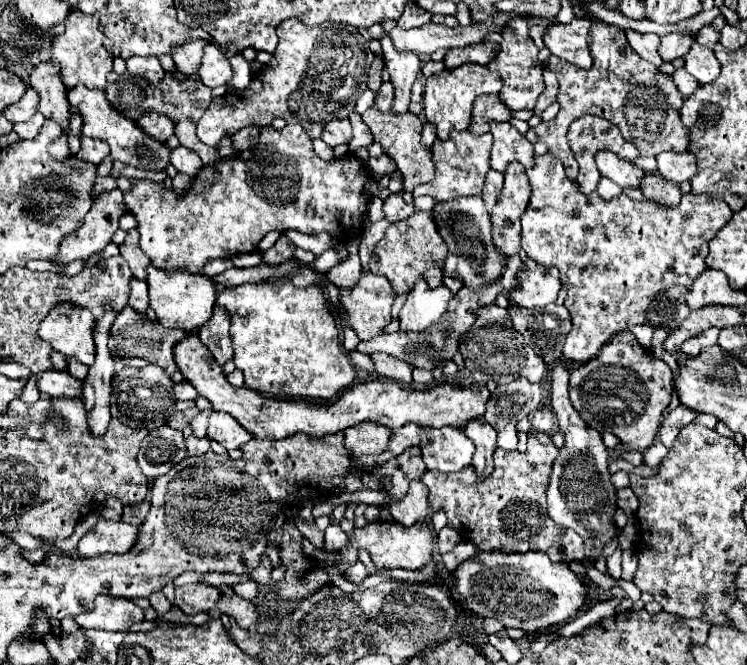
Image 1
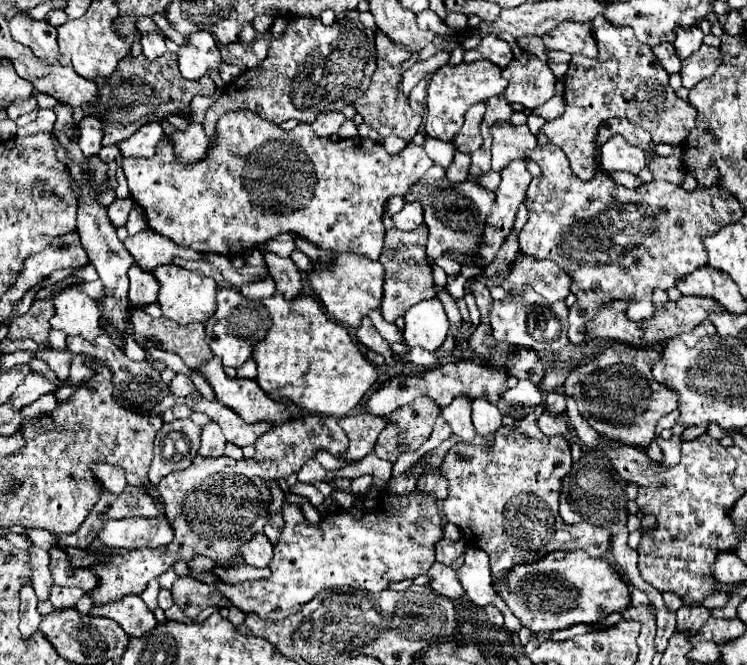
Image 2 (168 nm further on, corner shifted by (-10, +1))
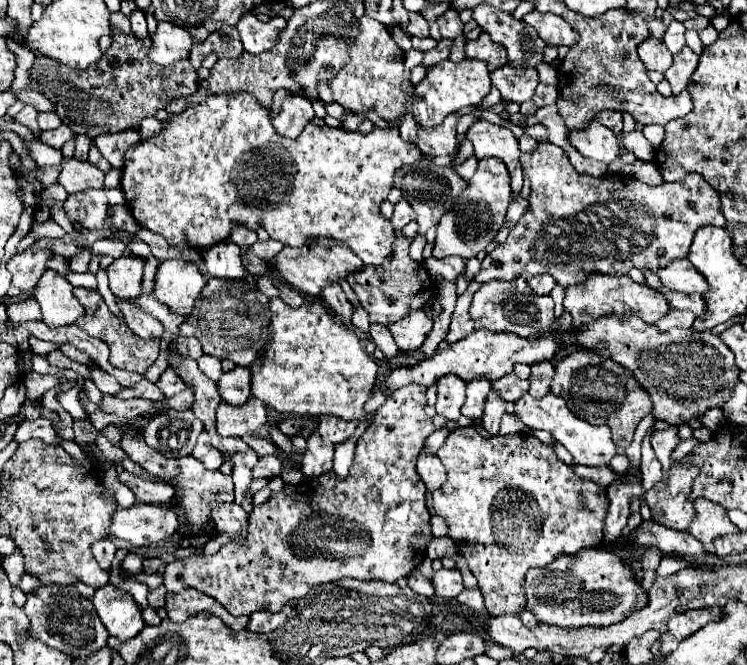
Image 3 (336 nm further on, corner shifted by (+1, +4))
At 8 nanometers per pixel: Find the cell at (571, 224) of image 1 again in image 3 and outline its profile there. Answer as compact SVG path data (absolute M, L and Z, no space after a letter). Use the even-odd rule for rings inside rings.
M539 142L539 148L535 150L535 152L531 152L531 154L521 154L521 166L523 166L523 170L527 172L527 176L529 176L529 180L531 180L531 196L529 196L529 202L531 202L531 208L525 212L525 216L521 216L521 220L517 222L517 226L511 230L511 234L507 236L507 240L501 244L501 246L497 246L491 254L487 254L485 258L483 258L483 262L481 262L481 270L479 270L479 274L475 274L473 276L473 280L475 282L479 282L479 284L483 284L483 282L487 282L487 280L513 280L513 278L519 278L519 276L523 276L523 278L533 278L533 276L537 276L537 274L551 274L555 280L557 280L557 284L561 284L563 288L567 288L567 286L573 286L573 284L579 284L581 280L585 280L583 276L589 276L591 272L601 272L601 274L627 274L631 268L639 268L639 270L643 270L643 268L649 268L649 270L657 270L661 264L667 264L669 260L673 260L673 258L685 258L687 254L689 254L689 246L691 246L691 240L693 240L693 236L695 236L695 232L697 232L697 228L701 228L701 226L723 226L725 224L725 218L721 216L721 212L719 212L719 208L717 208L717 192L709 186L709 184L705 184L705 180L701 180L701 176L697 176L697 174L689 174L689 176L685 176L683 180L679 180L679 182L665 182L665 184L661 184L661 186L647 186L647 184L643 184L643 182L639 182L639 180L631 180L631 178L621 178L621 176L617 176L617 174L605 174L605 176L599 176L599 178L595 178L595 176L589 176L589 174L579 174L575 168L573 168L573 164L569 162L569 158L567 158L567 154L559 148L559 146L555 146L555 144L551 144L551 142Z

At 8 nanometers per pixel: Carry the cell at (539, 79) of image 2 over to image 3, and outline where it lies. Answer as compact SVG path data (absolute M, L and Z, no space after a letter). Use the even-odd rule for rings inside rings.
M539 84L537 90L535 90L535 96L533 96L533 102L537 106L547 106L547 104L555 104L559 98L559 90L557 86L547 86L547 84Z

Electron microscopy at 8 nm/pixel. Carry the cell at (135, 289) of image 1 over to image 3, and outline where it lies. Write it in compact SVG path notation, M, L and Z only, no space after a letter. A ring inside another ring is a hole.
M123 256L109 268L109 288L115 296L129 296L129 300L141 294L141 276L145 260L139 256Z

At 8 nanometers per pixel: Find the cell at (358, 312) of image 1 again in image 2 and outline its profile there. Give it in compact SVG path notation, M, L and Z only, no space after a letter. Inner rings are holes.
M340 253L334 259L334 267L328 269L316 269L310 273L310 285L324 303L330 317L344 323L346 327L358 329L362 319L370 315L370 311L380 309L382 297L384 297L384 267L380 261L372 261L358 253Z

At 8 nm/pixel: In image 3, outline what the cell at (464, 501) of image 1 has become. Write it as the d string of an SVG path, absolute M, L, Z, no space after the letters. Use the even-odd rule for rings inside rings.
M465 426L465 428L457 428L449 434L447 442L437 450L437 456L439 460L443 462L445 470L447 470L447 482L435 490L431 494L431 504L433 504L433 510L445 518L445 522L449 524L449 538L457 542L457 550L465 556L467 560L467 566L469 570L473 572L473 576L477 578L479 582L479 588L485 596L485 606L489 610L489 614L493 616L499 616L499 614L509 614L509 612L515 612L515 614L521 614L525 612L525 606L527 606L527 598L525 598L525 590L523 590L523 582L525 582L525 574L529 568L541 568L541 566L547 566L551 564L559 554L577 554L581 548L591 548L591 546L599 546L601 542L601 536L603 536L603 520L605 520L605 514L607 514L607 508L609 508L609 498L607 498L607 488L601 488L597 486L593 480L585 480L585 478L579 478L567 464L563 464L557 454L553 452L551 446L539 442L535 436L529 436L529 434L509 434L509 436L491 436L491 438L483 438L473 426ZM579 490L587 490L587 502L585 498L581 496Z

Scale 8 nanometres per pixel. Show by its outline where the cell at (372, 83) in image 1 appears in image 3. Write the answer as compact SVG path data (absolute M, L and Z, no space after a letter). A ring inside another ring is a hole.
M363 16L359 22L359 32L349 44L347 52L349 62L333 80L329 80L333 100L349 110L377 108L377 114L387 122L401 118L407 112L407 94L403 94L399 88L403 80L403 50L391 38L389 30L381 22Z

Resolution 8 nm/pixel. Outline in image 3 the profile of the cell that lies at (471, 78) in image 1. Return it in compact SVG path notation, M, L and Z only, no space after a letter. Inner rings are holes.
M443 60L435 66L431 66L427 70L427 76L423 82L419 82L413 88L413 96L411 96L411 112L415 116L415 120L423 126L423 128L435 128L443 122L445 116L449 116L451 112L465 108L465 106L477 106L481 104L481 100L489 94L491 90L491 78L489 78L489 70L485 66L485 62L481 60L463 60L459 64L451 62L451 60Z

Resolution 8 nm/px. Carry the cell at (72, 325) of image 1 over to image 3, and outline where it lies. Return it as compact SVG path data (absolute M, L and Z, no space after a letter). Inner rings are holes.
M45 270L35 288L35 300L41 306L43 320L49 326L75 324L85 312L73 296L73 286L55 270Z

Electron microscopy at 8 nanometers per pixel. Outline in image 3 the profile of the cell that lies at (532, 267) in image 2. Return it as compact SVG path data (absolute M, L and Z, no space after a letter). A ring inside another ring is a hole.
M541 274L541 276L535 276L535 278L529 280L529 286L535 294L549 294L555 288L555 284L557 282L549 274Z

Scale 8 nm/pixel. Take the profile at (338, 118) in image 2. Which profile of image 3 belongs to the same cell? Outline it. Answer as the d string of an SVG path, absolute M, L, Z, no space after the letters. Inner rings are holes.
M287 96L281 104L281 110L277 116L271 118L273 128L281 132L287 138L297 138L301 134L301 128L309 124L313 118L313 102L309 102L303 96Z

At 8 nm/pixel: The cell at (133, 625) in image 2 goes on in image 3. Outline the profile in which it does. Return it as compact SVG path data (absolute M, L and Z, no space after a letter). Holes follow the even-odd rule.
M115 584L101 586L93 598L91 598L101 622L109 630L111 636L117 636L119 640L131 640L137 636L145 622L141 618L141 608L133 600L133 596Z

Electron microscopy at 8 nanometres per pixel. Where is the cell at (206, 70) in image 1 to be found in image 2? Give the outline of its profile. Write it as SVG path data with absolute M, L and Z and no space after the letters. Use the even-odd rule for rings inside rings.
M196 31L190 35L190 43L178 51L180 73L186 79L200 79L210 71L220 73L222 57L216 39L210 31Z

